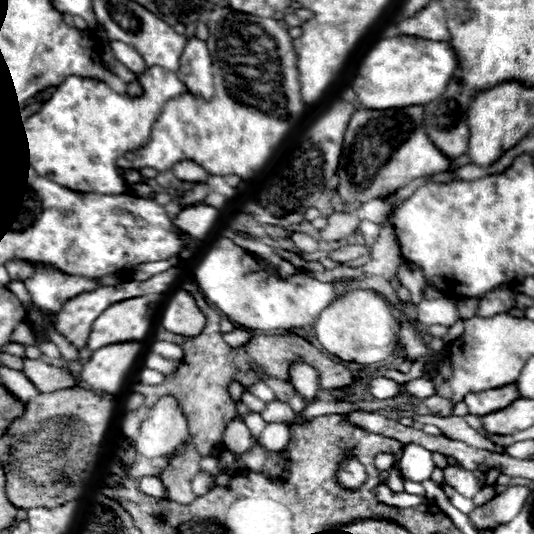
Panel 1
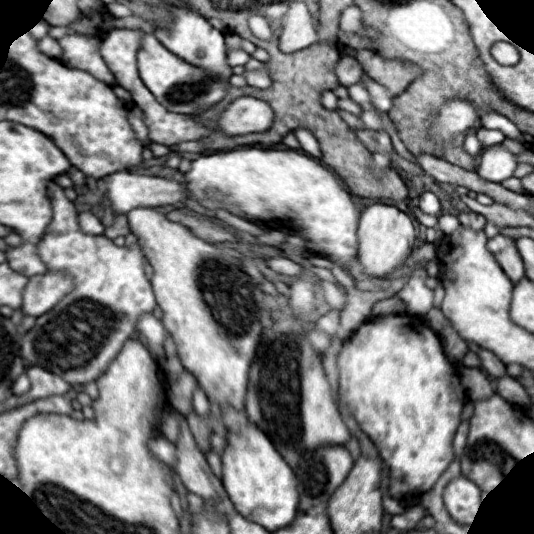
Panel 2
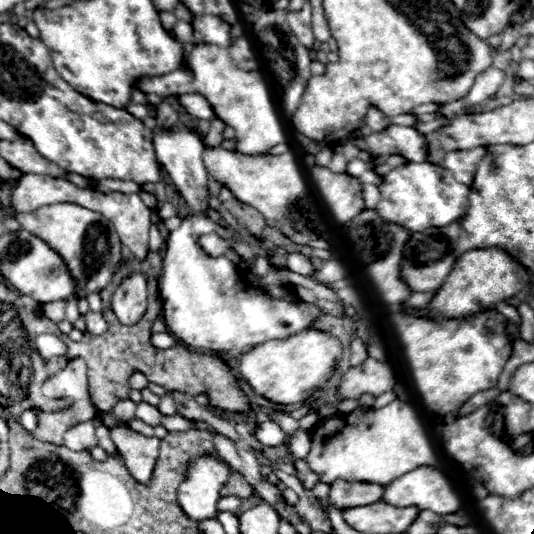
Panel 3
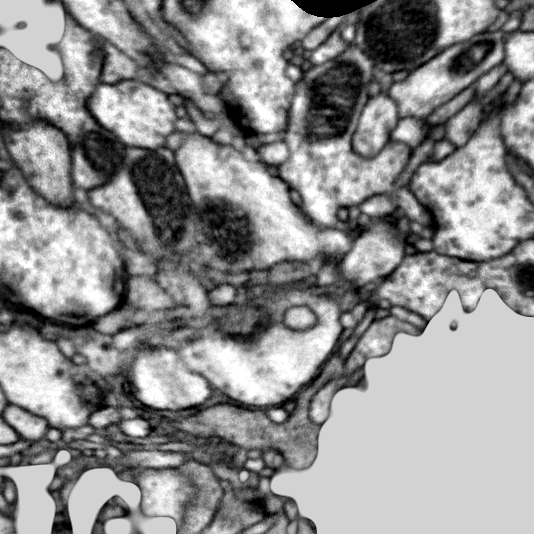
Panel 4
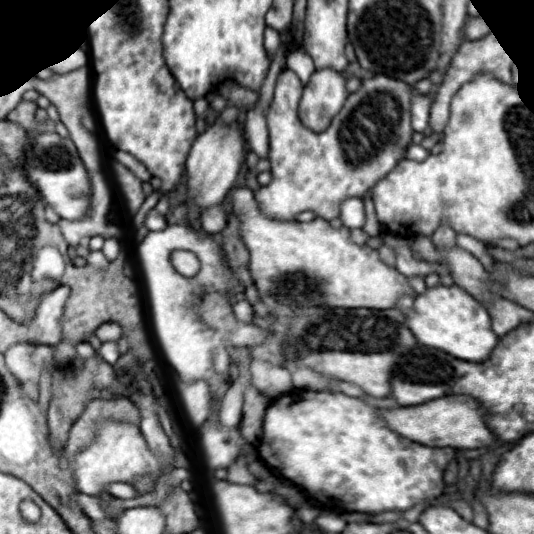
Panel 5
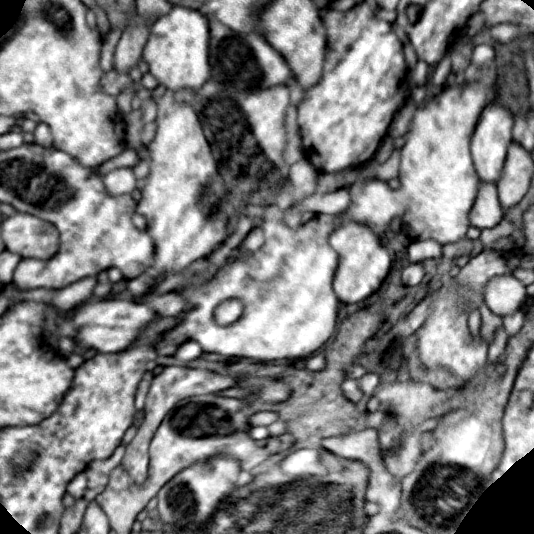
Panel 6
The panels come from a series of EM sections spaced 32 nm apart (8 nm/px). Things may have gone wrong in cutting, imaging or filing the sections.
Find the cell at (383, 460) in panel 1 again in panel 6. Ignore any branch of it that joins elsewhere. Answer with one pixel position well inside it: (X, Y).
(475, 320)

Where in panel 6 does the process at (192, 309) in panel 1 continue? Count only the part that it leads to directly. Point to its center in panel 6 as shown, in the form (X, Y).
(273, 390)

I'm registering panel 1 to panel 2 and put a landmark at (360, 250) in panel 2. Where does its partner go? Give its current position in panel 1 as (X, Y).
(339, 303)

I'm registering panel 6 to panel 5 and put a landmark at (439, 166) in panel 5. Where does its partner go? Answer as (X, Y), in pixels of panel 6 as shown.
(47, 109)

